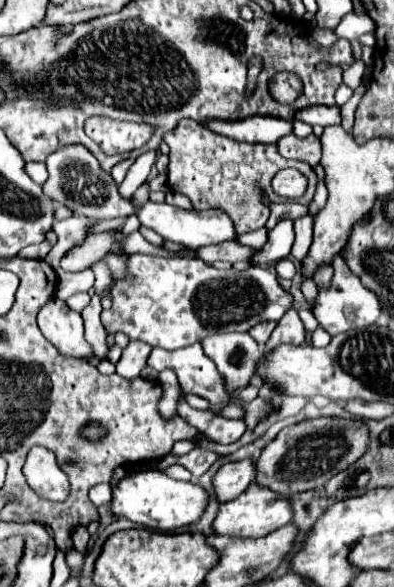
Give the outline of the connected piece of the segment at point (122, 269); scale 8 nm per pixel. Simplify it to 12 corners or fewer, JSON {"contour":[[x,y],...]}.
{"contour":[[108,253],[104,261],[116,281],[126,275],[126,255]]}

